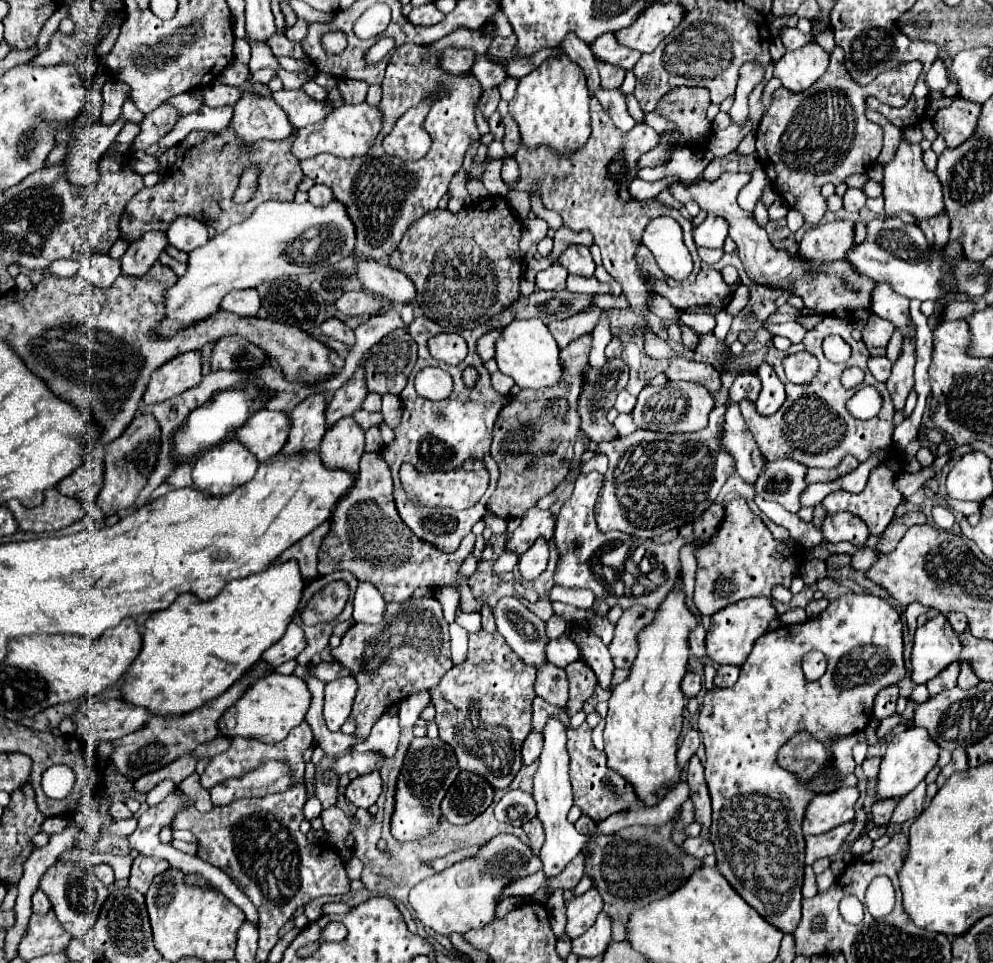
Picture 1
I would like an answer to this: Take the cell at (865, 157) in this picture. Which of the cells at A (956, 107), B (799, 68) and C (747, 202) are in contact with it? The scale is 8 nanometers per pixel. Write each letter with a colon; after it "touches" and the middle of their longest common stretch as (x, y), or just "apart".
A: apart
B: touches (812, 84)
C: touches (765, 173)

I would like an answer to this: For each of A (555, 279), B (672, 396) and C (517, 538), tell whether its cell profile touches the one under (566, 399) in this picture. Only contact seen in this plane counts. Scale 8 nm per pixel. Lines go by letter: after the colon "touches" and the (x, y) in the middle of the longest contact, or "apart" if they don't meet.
A: apart
B: apart
C: touches (528, 509)

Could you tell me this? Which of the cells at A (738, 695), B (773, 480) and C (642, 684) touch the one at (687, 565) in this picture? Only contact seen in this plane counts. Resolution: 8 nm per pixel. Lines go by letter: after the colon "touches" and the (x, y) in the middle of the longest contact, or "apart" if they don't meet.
A: apart
B: apart
C: touches (686, 604)

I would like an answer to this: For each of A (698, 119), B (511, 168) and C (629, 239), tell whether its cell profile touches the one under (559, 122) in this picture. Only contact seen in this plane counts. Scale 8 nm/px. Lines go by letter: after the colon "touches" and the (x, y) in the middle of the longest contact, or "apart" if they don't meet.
A: apart
B: apart
C: touches (571, 153)

